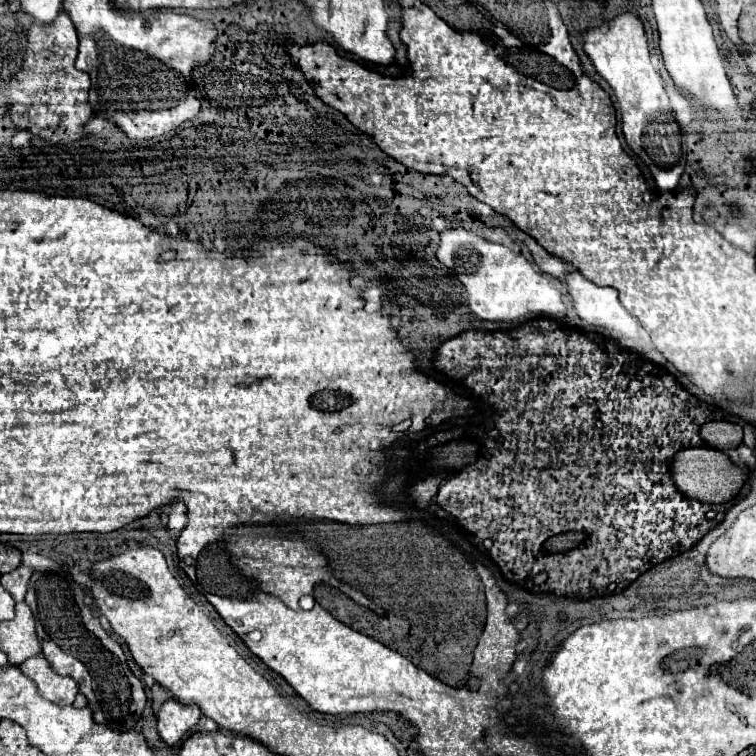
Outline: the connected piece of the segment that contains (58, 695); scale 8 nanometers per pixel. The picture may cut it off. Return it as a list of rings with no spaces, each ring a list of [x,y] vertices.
[[[43,655],[27,659],[25,663],[19,665],[19,669],[37,683],[39,693],[45,695],[49,701],[53,701],[57,705],[73,705],[73,701],[79,693],[77,683],[71,677],[63,677],[63,675],[55,673],[51,663]]]

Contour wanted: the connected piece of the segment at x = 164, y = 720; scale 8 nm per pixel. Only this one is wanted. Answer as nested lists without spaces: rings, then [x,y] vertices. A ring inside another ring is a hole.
[[[169,699],[161,705],[157,713],[157,731],[167,745],[175,745],[187,731],[199,723],[197,705],[181,705],[175,699]]]

